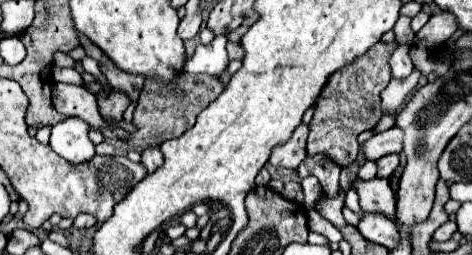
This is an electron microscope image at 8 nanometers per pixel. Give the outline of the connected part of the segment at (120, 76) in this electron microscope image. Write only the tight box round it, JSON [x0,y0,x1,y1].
[80,34,144,102]

